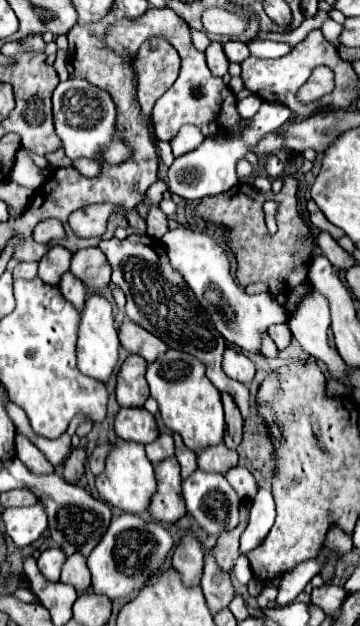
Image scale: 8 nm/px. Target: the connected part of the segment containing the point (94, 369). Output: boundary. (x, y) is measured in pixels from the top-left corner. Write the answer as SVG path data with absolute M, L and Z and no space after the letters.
M102 295L88 297L84 311L82 311L78 349L76 349L78 369L88 377L106 383L110 379L116 363L118 363L118 349L120 349L120 341L118 341L118 333L116 333L116 327L114 327L112 305Z

